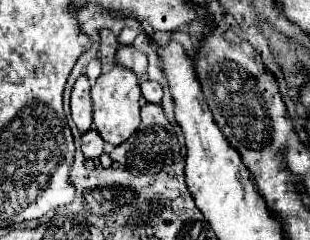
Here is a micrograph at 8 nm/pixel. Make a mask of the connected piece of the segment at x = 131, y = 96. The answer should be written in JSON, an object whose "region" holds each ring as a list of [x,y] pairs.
{"region":[[[114,67],[108,75],[102,75],[92,85],[92,101],[94,101],[94,129],[100,137],[110,145],[124,143],[132,133],[136,133],[140,125],[140,87],[138,77],[124,69]]]}

